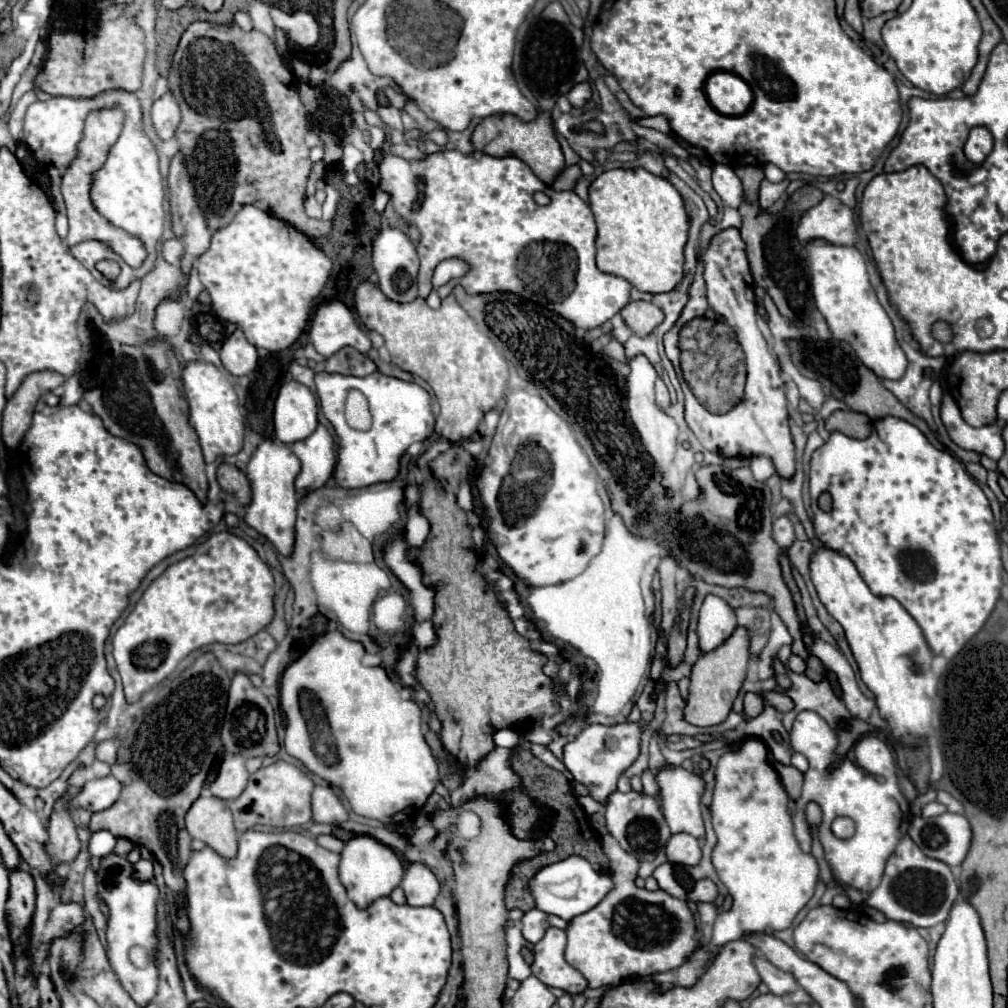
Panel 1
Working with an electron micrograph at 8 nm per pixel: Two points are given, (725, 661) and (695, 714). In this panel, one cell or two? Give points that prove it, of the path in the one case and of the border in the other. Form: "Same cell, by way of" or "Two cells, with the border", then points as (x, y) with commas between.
Same cell, by way of (715, 688)

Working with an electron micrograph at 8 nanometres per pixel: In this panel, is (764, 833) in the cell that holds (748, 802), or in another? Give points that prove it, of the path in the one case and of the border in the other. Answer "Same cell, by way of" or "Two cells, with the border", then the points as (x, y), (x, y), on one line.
Same cell, by way of (751, 818)

